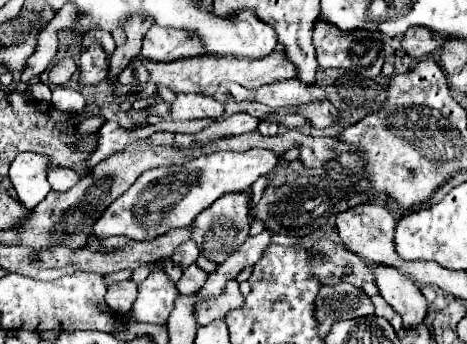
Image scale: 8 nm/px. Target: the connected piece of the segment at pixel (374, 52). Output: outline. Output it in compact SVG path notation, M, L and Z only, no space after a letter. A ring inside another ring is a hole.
M318 20L314 24L312 44L318 52L320 68L330 68L330 66L350 68L350 70L364 74L366 78L376 78L382 70L382 64L384 64L384 50L382 50L382 34L380 32L366 32L366 30L338 32L338 28L334 28L334 24L326 24L326 20Z

